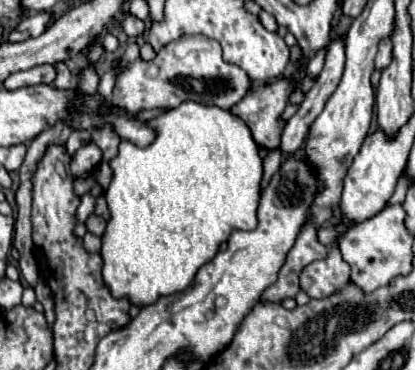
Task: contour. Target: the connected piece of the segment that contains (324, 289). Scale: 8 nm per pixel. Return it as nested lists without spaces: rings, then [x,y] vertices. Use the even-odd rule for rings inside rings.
[[[342,234],[328,246],[328,256],[308,264],[300,274],[300,288],[310,298],[328,298],[332,292],[346,286],[350,280],[350,266],[344,262],[338,242]]]

